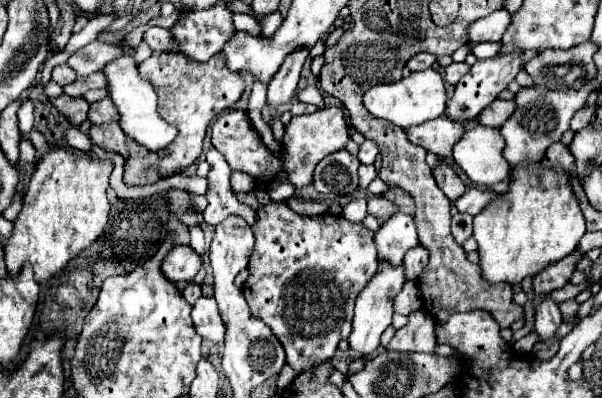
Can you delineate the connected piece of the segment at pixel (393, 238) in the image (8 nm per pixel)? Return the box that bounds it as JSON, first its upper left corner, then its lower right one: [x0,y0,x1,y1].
[375,212,419,266]

